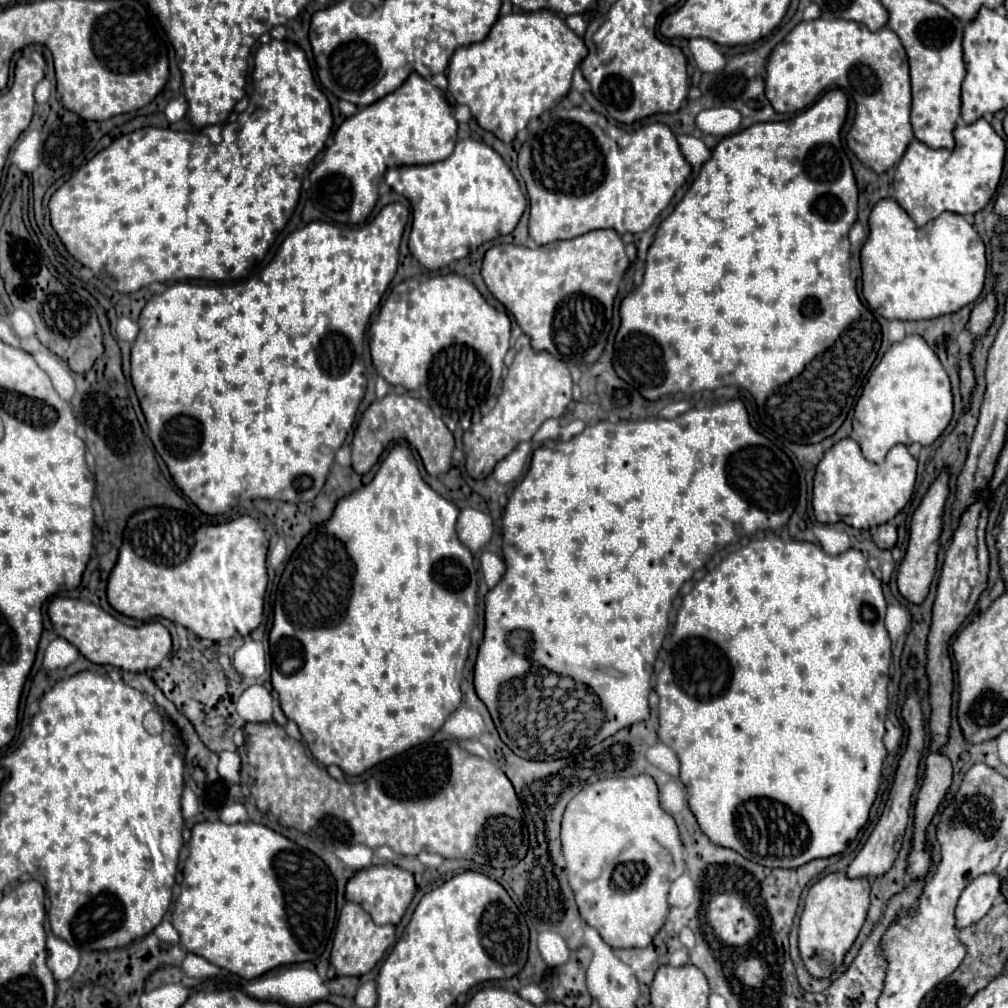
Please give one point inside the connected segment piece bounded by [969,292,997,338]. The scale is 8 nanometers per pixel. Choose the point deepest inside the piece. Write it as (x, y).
(982, 316)

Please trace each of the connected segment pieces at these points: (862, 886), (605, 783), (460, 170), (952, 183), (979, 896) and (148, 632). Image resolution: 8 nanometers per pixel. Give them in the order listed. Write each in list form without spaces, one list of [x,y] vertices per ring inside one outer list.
[[[831,872],[809,888],[799,926],[799,950],[813,976],[829,976],[843,964],[845,952],[855,942],[869,908],[869,878],[849,878],[845,872]]]
[[[651,776],[605,778],[583,788],[571,798],[563,814],[561,844],[569,886],[575,892],[581,918],[595,930],[611,948],[645,948],[665,924],[669,904],[667,894],[671,882],[683,874],[683,844],[671,814],[659,806],[657,784]]]
[[[473,138],[459,140],[453,154],[441,162],[389,168],[385,172],[385,182],[397,194],[403,194],[411,202],[413,226],[409,236],[409,250],[427,270],[439,270],[443,266],[449,266],[451,262],[465,258],[471,250],[477,250],[477,246],[481,246],[483,242],[513,232],[527,206],[519,182],[505,164],[505,160],[491,146]]]
[[[979,118],[973,124],[957,124],[953,136],[953,150],[933,150],[919,140],[911,140],[895,168],[895,200],[919,226],[945,210],[957,214],[975,214],[989,204],[999,186],[1007,148],[993,126],[985,118]]]
[[[983,874],[967,884],[967,888],[961,892],[957,910],[955,910],[955,928],[967,928],[969,924],[981,920],[989,908],[993,906],[995,898],[999,896],[999,876]]]
[[[53,598],[47,606],[47,614],[53,630],[65,640],[71,640],[71,644],[79,648],[79,654],[95,664],[111,664],[129,672],[147,672],[149,668],[157,668],[171,652],[171,634],[159,622],[147,622],[139,628],[127,626],[103,608],[75,598]]]

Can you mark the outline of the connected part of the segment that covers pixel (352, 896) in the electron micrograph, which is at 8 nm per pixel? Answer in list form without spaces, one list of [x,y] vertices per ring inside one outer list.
[[[381,864],[381,866],[363,868],[353,878],[349,878],[345,898],[349,902],[363,906],[363,910],[371,914],[375,924],[399,924],[409,902],[413,900],[413,894],[415,894],[415,880],[411,872],[393,864],[387,866]]]

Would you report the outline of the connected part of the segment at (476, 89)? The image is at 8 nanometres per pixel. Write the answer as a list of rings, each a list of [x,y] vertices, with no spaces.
[[[551,10],[511,12],[497,18],[485,40],[461,46],[453,52],[447,66],[447,92],[455,98],[457,104],[469,106],[481,128],[493,132],[503,142],[511,142],[531,118],[541,116],[543,110],[551,108],[559,98],[569,92],[573,70],[579,66],[583,56],[587,56],[587,46],[565,24],[565,20],[559,18],[559,14]]]

